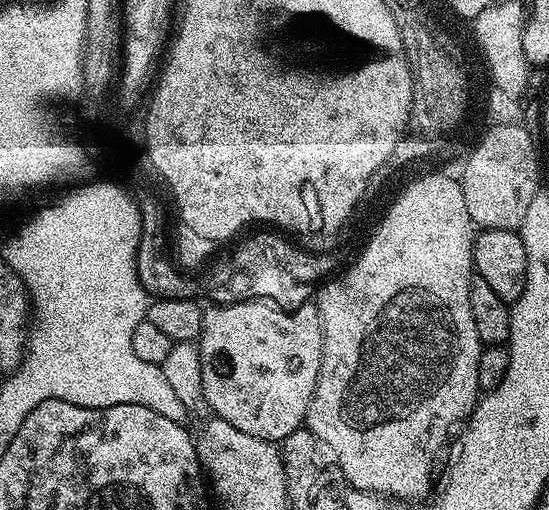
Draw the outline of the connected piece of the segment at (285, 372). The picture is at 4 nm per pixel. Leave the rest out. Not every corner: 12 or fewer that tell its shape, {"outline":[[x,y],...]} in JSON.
{"outline":[[312,304],[204,310],[207,409],[283,443],[324,351]]}

